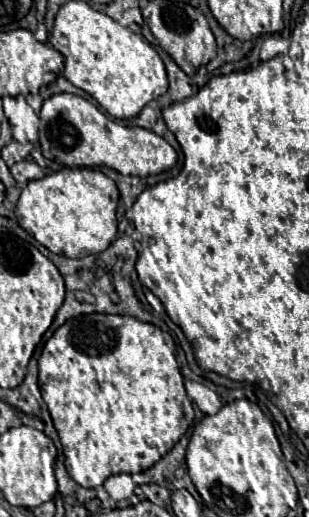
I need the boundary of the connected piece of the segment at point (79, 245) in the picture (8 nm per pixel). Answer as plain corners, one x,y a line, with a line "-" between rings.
62,168
42,180
32,180
16,204
20,226
42,246
66,258
84,258
106,250
116,238
116,206
120,192
106,174
90,168

